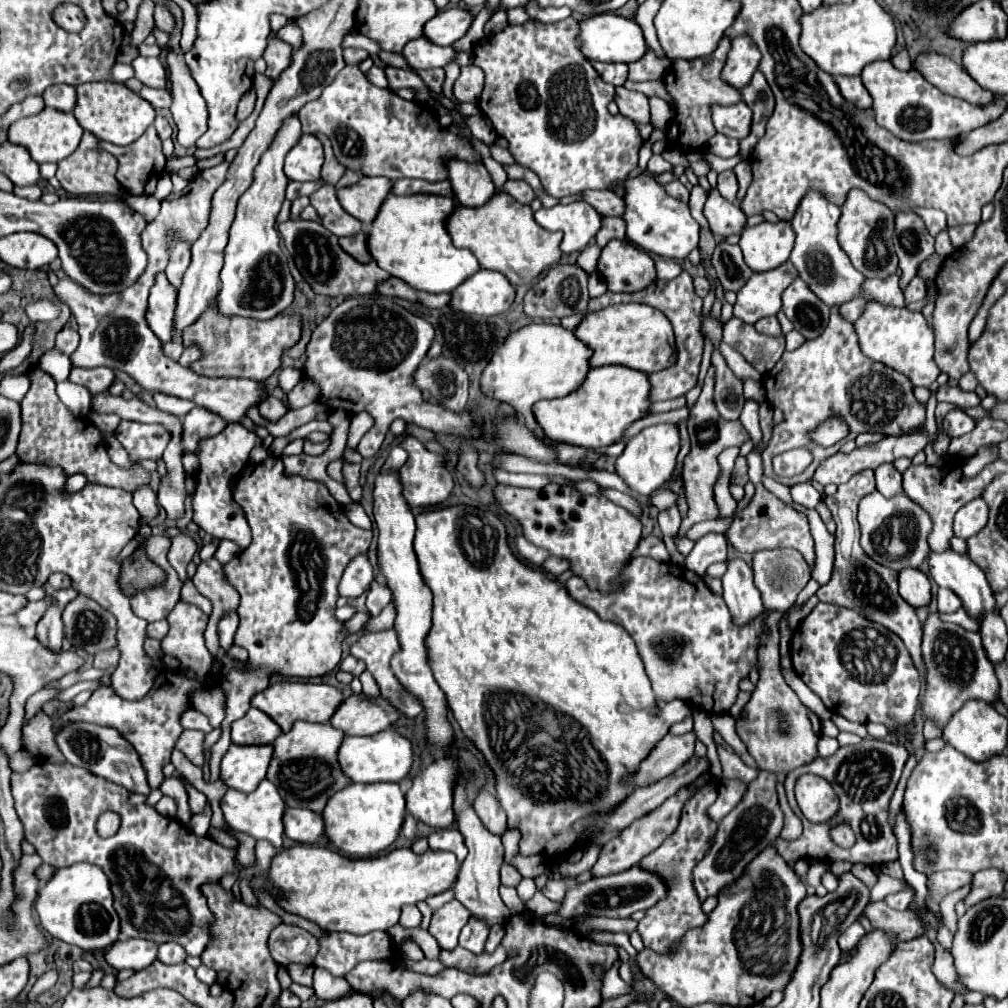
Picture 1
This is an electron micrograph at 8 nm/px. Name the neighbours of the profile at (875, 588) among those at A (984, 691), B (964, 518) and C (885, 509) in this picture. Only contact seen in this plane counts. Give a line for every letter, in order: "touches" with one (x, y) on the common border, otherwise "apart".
A: touches (921, 652)
B: apart
C: touches (860, 537)

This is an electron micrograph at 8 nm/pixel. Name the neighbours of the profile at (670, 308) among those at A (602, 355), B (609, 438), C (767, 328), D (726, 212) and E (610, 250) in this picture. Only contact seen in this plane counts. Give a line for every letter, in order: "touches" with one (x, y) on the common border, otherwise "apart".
A: touches (655, 309)
B: touches (649, 388)
C: apart
D: apart
E: touches (631, 291)

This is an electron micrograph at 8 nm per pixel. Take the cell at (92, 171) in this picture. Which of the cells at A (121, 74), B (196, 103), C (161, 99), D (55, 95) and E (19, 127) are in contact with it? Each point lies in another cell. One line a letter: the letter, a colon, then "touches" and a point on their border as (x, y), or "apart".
A: apart
B: apart
C: apart
D: apart
E: touches (74, 151)

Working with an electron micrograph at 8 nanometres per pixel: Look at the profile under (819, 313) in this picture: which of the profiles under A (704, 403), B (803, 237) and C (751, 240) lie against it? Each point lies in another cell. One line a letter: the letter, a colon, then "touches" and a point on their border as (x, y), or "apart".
A: apart
B: touches (813, 292)
C: apart

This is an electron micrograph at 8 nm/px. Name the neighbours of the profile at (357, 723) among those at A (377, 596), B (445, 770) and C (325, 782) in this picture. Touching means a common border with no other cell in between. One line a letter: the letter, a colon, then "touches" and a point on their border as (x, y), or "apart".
A: apart
B: apart
C: touches (336, 728)

